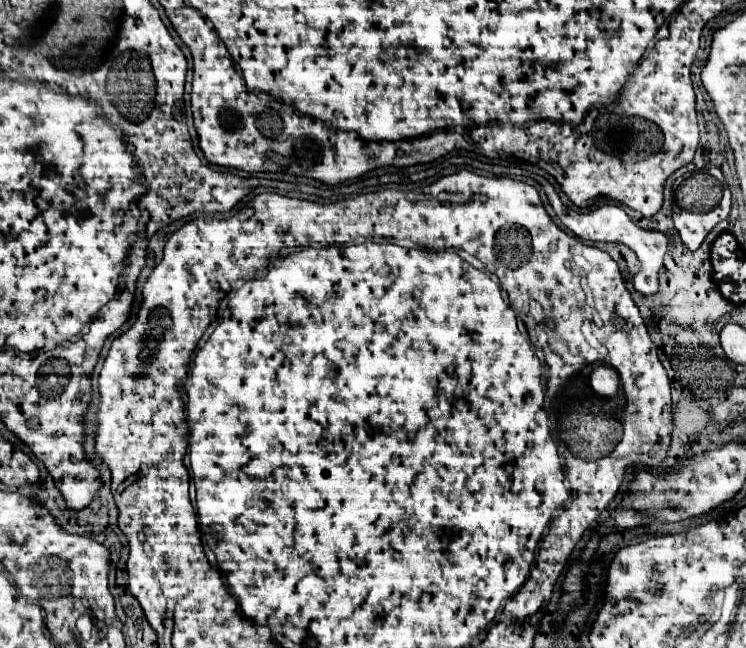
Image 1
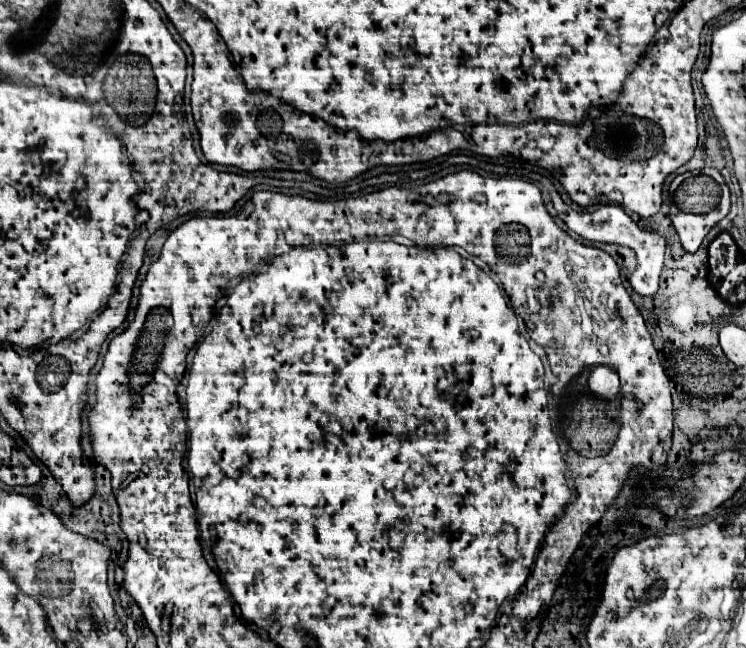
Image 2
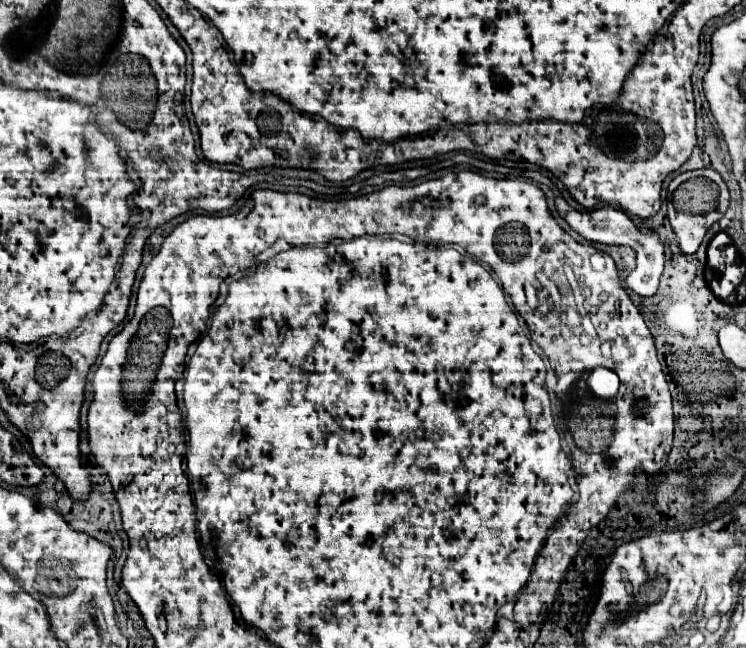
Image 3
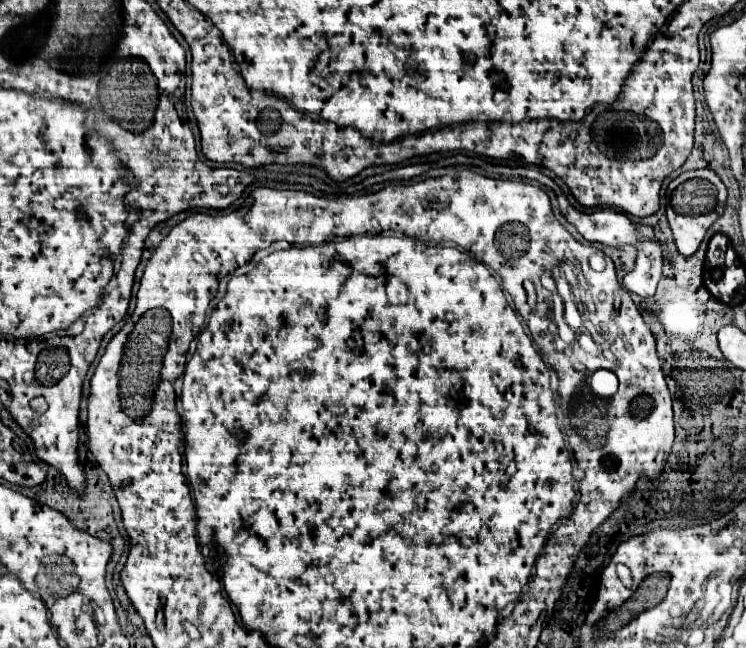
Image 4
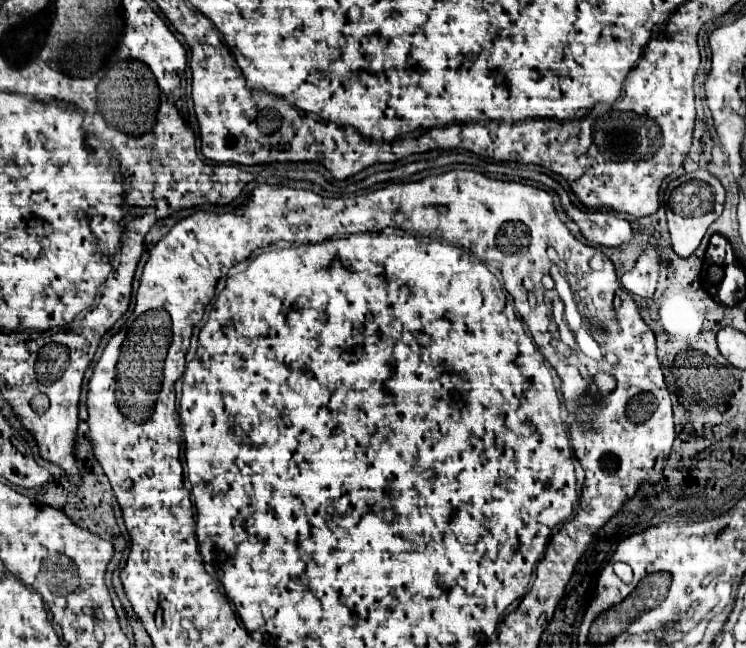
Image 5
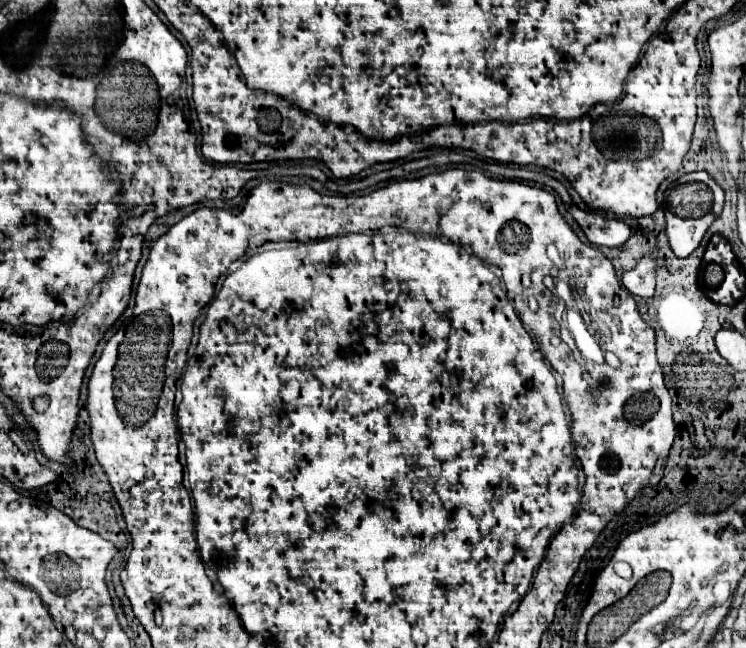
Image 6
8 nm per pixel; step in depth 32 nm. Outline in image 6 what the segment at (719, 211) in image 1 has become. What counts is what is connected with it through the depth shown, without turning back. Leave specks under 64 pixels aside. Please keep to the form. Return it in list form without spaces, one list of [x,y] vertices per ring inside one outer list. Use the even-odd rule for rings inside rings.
[[[668,208],[666,210],[666,236],[668,236],[668,244],[674,256],[678,258],[690,256],[698,248],[700,240],[704,238],[714,218],[716,216],[712,212],[706,212],[700,218],[680,218],[678,214],[674,214],[674,208],[672,210]]]

